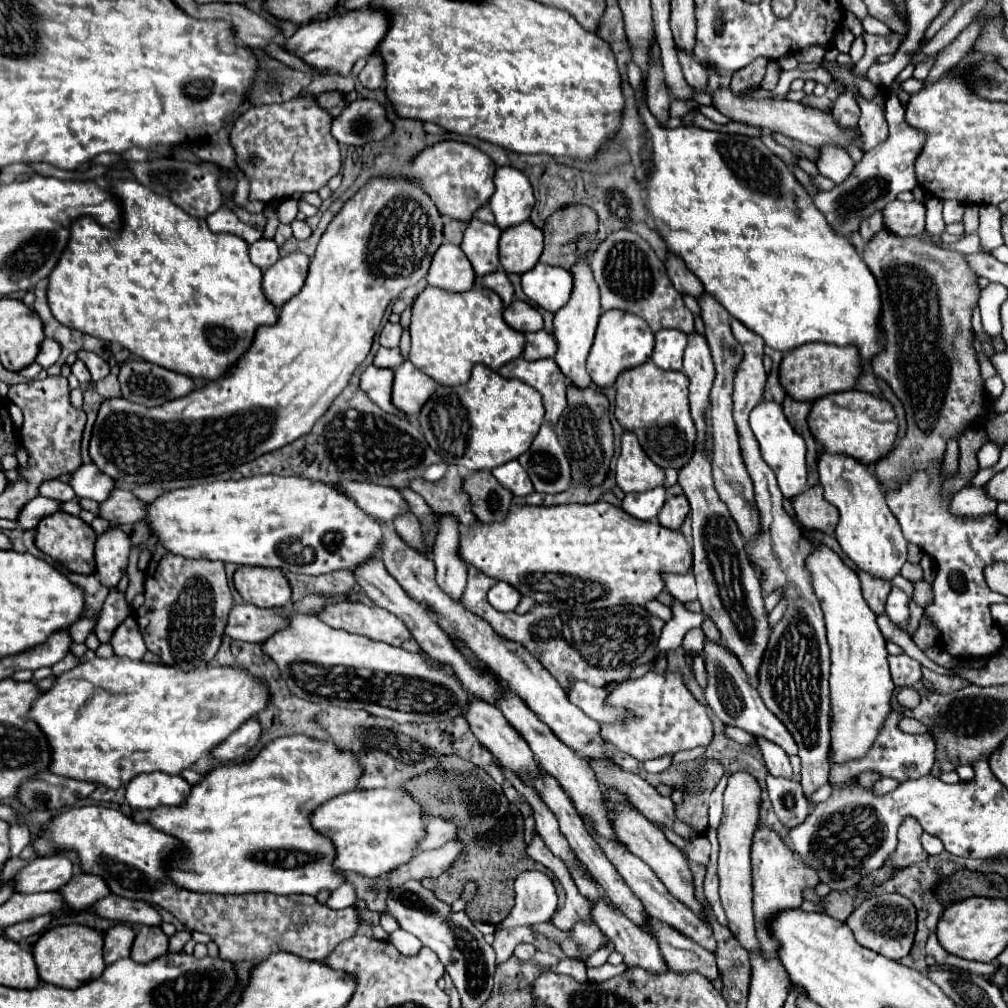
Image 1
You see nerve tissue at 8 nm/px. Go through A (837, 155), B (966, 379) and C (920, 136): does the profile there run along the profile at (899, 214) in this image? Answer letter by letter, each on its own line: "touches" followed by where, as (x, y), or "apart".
A: apart
B: touches (900, 234)
C: touches (889, 203)

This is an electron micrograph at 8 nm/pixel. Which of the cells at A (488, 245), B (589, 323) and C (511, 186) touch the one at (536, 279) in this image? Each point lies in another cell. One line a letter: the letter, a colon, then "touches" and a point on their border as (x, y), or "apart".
A: apart
B: touches (571, 293)
C: apart

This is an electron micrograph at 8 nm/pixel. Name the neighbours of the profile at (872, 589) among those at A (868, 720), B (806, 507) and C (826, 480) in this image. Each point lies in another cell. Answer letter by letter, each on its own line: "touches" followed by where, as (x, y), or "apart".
A: touches (863, 597)
B: apart
C: touches (874, 576)

